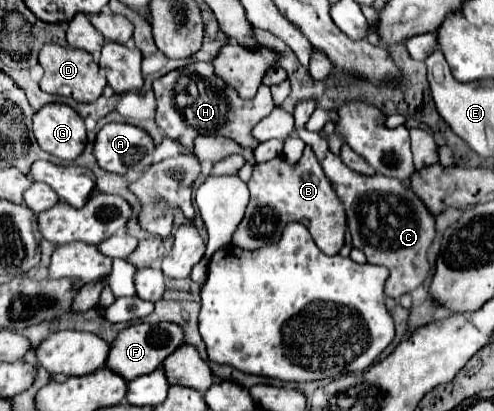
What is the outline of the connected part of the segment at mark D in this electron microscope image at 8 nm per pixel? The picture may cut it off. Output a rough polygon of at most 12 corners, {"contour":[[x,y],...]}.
{"contour":[[45,44],[41,90],[95,102],[107,86],[95,56]]}

